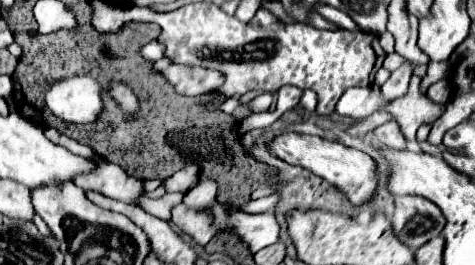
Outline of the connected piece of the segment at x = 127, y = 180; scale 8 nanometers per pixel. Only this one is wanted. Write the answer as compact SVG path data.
M92 156L90 160L96 162L96 170L92 174L80 174L72 182L82 190L96 190L104 196L110 196L114 200L122 200L126 204L138 204L138 198L146 194L144 184L128 174L124 174L116 164Z

